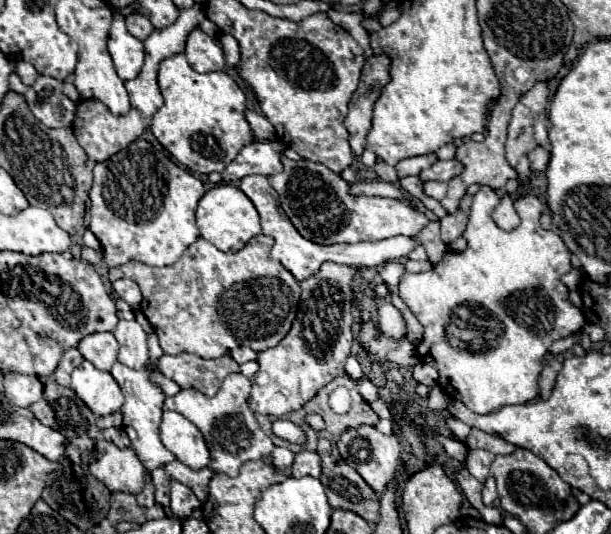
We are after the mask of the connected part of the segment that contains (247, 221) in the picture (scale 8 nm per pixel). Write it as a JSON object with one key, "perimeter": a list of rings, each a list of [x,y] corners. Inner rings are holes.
{"perimeter":[[[220,184],[202,196],[196,208],[196,222],[198,222],[200,236],[212,242],[222,252],[238,252],[244,248],[244,244],[250,238],[262,232],[254,204],[250,204],[250,200],[242,196],[242,190],[232,184]]]}

